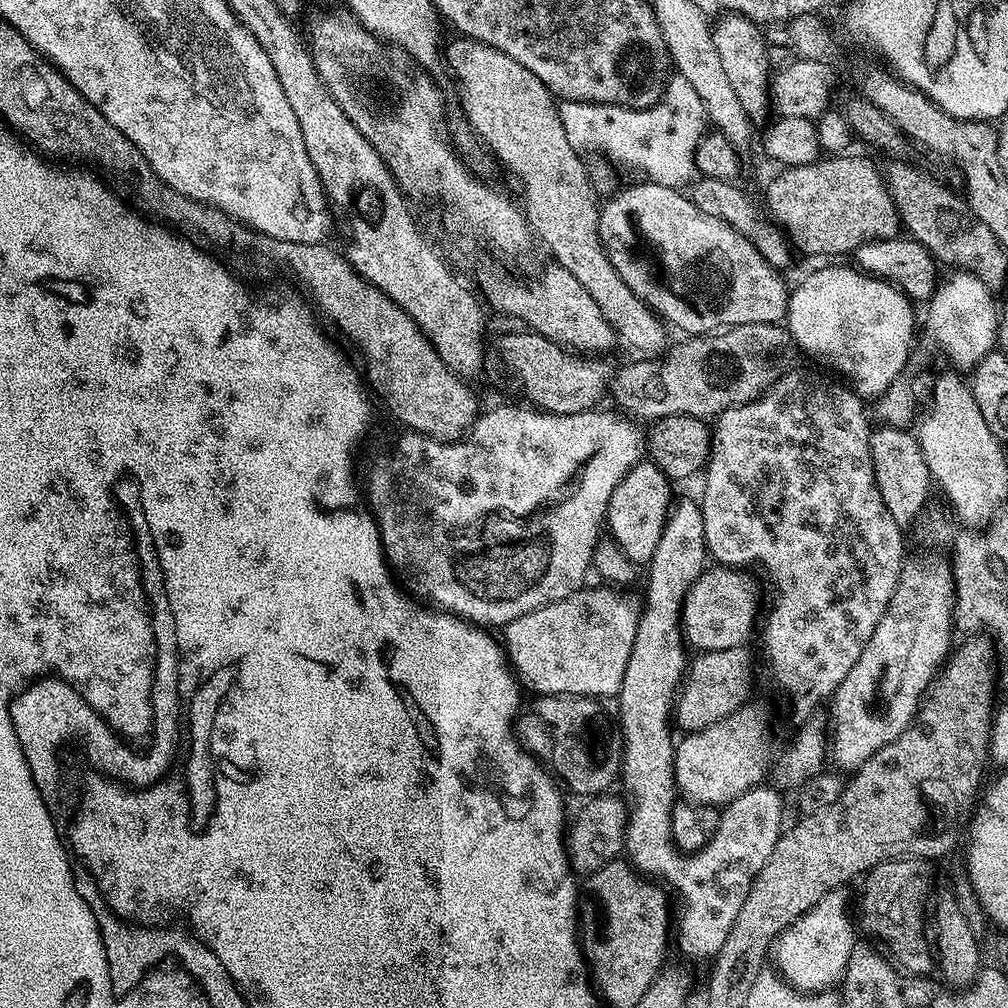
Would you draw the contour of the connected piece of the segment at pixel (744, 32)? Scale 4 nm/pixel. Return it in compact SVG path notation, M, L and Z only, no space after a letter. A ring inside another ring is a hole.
M725 15L715 21L712 37L714 46L718 46L718 58L722 58L722 70L734 90L738 102L742 102L742 110L754 122L760 122L770 112L770 65L768 46L761 25L745 16Z

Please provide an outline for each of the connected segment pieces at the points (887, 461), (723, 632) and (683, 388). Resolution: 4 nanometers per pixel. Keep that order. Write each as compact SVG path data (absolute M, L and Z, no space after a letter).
M880 426L870 438L870 458L874 466L874 482L878 482L878 494L882 494L886 510L890 510L890 518L898 522L901 530L911 529L921 519L928 495L934 492L934 481L926 466L922 446L907 427Z
M705 567L690 586L683 606L683 638L700 652L721 652L741 647L752 632L752 623L755 620L757 623L762 608L760 588L752 581L751 571L739 567L713 567Z
M734 324L711 334L684 338L684 341L682 341L676 349L674 348L675 347L673 347L663 359L636 358L633 359L634 362L629 368L617 367L615 371L613 371L612 379L610 381L610 400L612 396L613 402L617 404L613 405L615 405L621 413L627 414L629 417L635 418L640 422L644 422L643 420L648 420L647 422L655 422L661 420L663 416L675 415L693 416L694 418L703 421L707 421L709 419L708 416L712 416L711 418L719 418L727 408L737 408L738 406L748 404L751 400L756 400L759 396L764 395L764 393L767 392L785 372L793 367L792 359L794 359L795 356L798 356L798 349L792 342L792 335L788 333L787 327L781 326L780 324Z

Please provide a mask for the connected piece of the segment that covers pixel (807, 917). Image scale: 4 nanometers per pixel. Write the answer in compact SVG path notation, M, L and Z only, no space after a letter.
M837 890L818 898L809 912L804 912L785 932L776 937L776 942L770 949L770 960L775 971L785 983L791 984L799 992L832 990L844 979L852 948L858 943L857 925L854 923L853 913L851 916L844 905L844 894Z

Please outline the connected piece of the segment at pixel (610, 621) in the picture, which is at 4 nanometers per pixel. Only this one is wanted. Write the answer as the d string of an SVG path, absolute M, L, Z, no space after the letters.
M585 586L578 589L574 594L562 598L558 602L550 602L538 610L530 610L530 614L522 614L514 618L508 624L503 625L502 632L508 639L508 648L506 644L506 660L514 669L514 675L525 689L533 688L533 693L542 696L590 696L593 698L605 698L604 696L615 697L622 686L622 678L626 674L626 662L630 662L630 654L634 646L635 632L637 625L638 612L632 609L632 604L628 600L623 600L620 596L615 596L608 588L591 588Z

